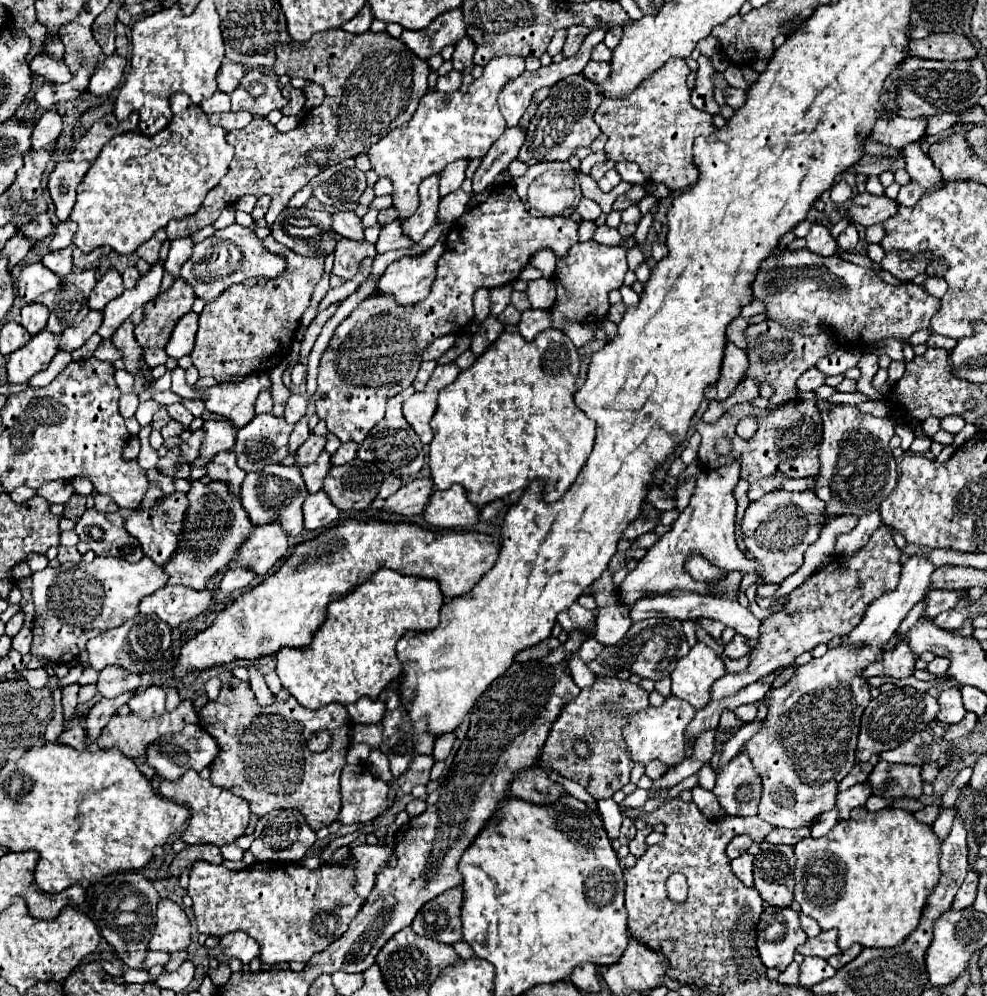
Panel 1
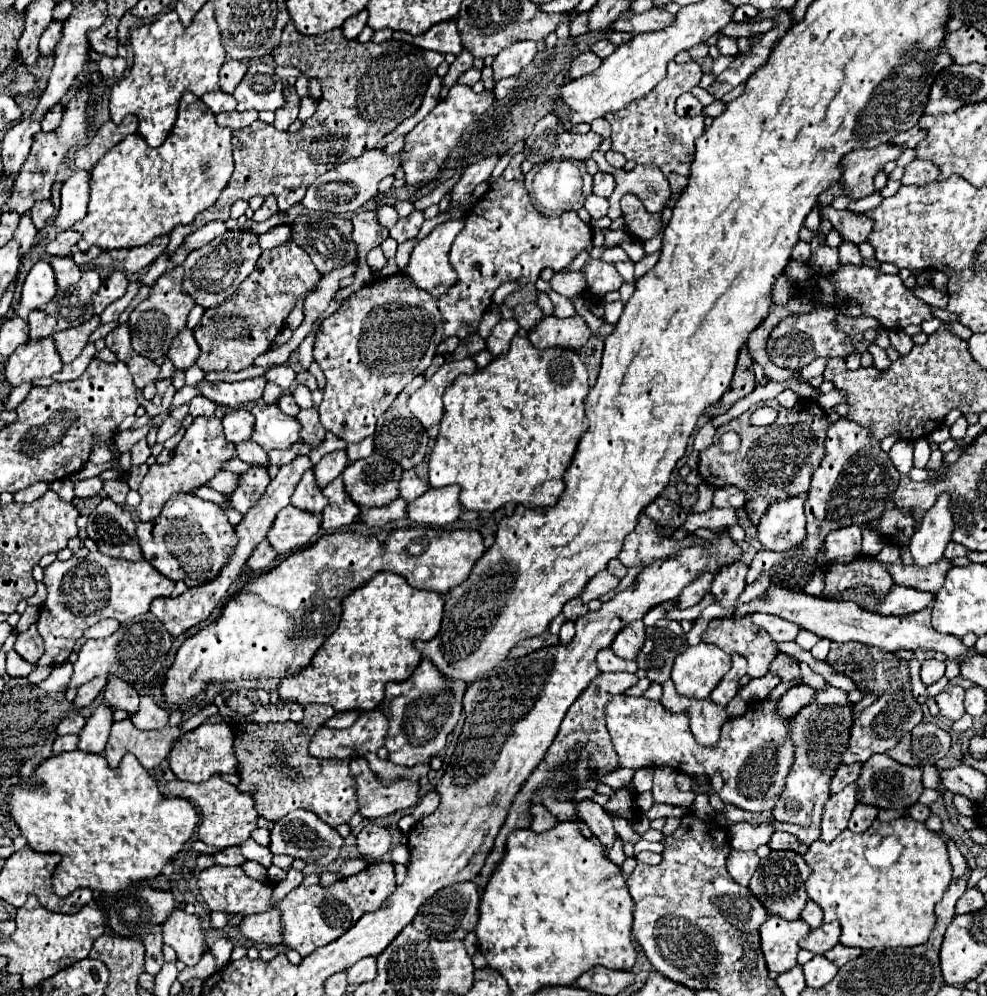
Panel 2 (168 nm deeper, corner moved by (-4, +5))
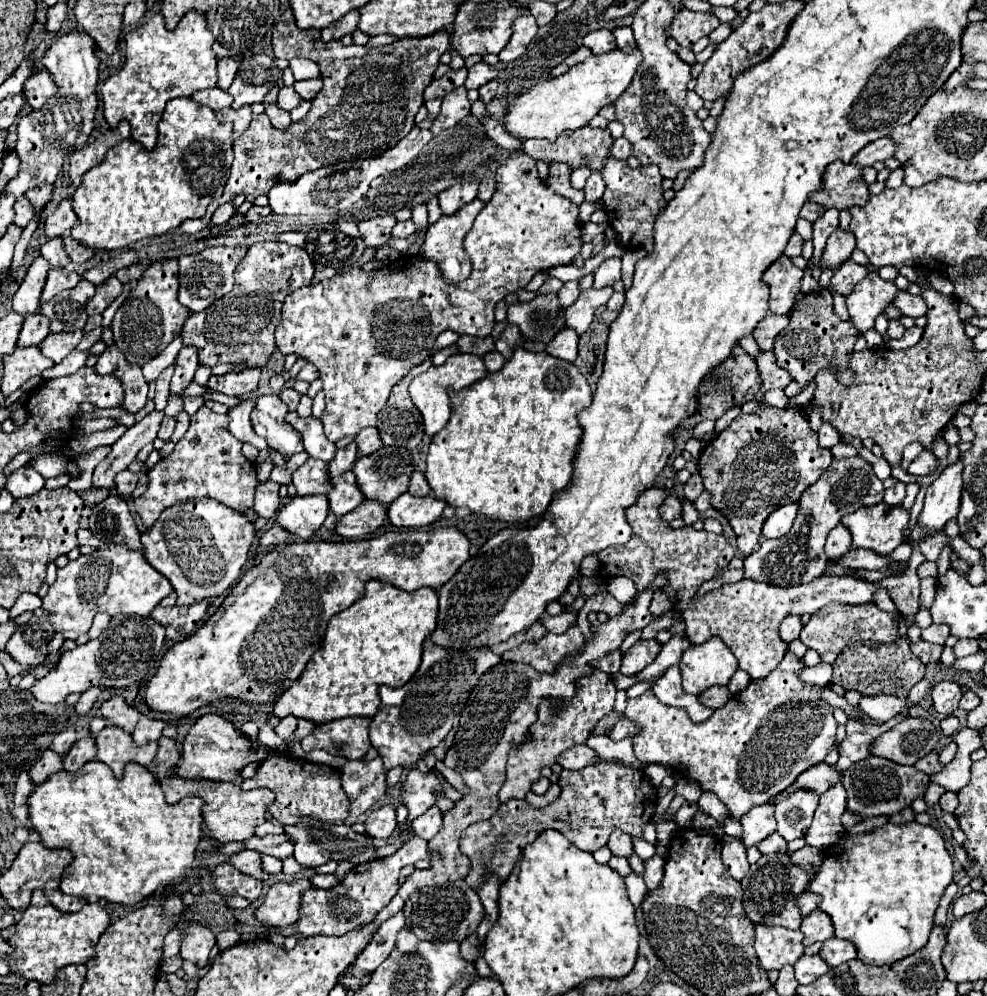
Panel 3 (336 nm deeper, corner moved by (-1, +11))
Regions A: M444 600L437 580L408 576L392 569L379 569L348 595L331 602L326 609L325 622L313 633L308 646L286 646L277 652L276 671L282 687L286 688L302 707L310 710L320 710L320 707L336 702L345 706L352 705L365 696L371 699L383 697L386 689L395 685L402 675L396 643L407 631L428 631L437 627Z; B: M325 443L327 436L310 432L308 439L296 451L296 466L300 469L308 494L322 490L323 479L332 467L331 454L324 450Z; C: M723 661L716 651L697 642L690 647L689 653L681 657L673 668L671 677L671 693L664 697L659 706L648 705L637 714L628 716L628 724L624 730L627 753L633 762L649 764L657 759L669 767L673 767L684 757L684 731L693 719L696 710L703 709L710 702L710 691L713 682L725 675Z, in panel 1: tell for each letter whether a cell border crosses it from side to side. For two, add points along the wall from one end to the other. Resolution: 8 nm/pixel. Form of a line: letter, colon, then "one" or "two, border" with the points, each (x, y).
A: one
B: two, border (324, 450), (312, 462), (298, 466)
C: two, border (670, 693), (683, 699), (695, 710)

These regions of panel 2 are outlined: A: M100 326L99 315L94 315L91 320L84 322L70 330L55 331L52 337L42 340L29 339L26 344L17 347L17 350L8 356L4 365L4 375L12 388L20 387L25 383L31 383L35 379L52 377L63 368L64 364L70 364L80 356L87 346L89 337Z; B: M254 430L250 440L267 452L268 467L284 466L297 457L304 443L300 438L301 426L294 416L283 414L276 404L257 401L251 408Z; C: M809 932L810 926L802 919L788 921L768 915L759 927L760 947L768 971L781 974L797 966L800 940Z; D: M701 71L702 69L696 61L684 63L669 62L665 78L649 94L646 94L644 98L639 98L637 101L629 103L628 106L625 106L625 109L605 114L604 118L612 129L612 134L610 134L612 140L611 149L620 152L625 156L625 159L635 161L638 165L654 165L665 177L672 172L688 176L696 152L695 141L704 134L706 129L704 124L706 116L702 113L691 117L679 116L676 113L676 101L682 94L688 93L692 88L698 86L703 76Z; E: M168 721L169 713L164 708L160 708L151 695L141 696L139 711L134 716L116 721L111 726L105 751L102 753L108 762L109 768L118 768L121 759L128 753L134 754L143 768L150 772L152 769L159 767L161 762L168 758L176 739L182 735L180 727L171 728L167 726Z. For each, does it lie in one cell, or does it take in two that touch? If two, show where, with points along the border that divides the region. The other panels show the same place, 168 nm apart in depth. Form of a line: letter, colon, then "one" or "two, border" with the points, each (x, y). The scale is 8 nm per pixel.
A: two, border (52, 337), (57, 355), (63, 364)
B: two, border (300, 441), (287, 449), (276, 448), (267, 453)
C: one
D: one
E: two, border (130, 718), (136, 727), (143, 730), (157, 729), (166, 725)

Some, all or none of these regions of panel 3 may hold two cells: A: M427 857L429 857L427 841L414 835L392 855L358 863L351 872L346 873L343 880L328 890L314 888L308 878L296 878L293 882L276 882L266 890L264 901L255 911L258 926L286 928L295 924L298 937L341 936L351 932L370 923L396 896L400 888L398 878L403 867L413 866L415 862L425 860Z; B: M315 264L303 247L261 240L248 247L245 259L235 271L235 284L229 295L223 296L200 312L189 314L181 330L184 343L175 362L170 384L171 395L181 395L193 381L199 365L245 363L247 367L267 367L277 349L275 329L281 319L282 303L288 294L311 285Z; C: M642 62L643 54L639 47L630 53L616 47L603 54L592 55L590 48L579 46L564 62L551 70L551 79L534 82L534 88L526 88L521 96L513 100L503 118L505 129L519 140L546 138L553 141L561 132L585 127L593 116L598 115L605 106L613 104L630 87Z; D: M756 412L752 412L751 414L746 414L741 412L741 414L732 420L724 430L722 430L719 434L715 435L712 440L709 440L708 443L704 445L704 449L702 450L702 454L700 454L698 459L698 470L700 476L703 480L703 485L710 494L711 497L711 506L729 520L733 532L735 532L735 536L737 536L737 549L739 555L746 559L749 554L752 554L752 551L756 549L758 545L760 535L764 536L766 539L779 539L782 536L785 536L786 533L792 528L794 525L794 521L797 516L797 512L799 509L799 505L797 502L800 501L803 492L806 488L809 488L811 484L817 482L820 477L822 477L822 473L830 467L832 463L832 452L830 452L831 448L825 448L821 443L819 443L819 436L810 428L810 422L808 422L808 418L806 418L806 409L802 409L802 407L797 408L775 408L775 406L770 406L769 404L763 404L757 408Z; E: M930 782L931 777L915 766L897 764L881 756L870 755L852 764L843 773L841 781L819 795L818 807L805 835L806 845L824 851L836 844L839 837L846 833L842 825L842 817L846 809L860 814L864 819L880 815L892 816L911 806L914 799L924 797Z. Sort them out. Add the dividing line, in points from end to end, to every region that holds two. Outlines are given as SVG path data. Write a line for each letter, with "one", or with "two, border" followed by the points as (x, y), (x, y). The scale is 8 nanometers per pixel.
A: two, border (313, 887), (305, 889), (300, 894), (298, 917), (295, 923)
B: two, border (184, 345), (190, 344), (197, 350), (199, 364)
C: two, border (591, 55), (579, 63), (575, 63), (565, 72), (551, 77)
D: two, border (796, 503), (791, 501), (780, 505), (763, 522), (760, 530), (761, 534)
E: two, border (841, 781), (847, 795), (847, 808)

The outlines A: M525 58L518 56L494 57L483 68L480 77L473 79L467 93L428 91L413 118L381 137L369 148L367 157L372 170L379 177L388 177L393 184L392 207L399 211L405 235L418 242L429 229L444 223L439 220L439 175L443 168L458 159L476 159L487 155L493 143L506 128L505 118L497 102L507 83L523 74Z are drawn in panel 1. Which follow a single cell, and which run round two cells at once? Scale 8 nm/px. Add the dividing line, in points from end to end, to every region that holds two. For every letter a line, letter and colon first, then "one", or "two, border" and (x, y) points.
A: two, border (437, 174), (431, 174), (418, 186), (417, 208), (413, 214), (401, 220)

